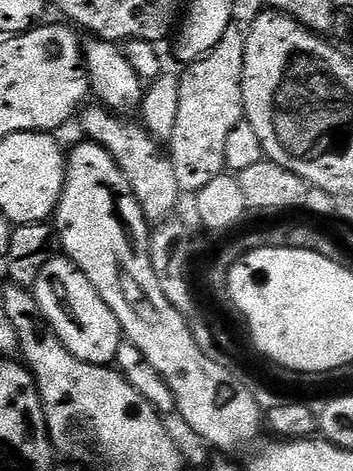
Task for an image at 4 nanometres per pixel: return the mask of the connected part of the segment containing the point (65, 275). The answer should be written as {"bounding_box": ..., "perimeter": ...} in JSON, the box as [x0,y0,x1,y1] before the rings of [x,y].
{"bounding_box":[34,255,122,367],"perimeter":[[[63,255],[52,257],[36,277],[34,296],[41,317],[56,332],[70,355],[91,365],[108,367],[115,362],[122,340],[118,319],[114,311],[106,307],[102,295],[94,291],[94,283],[86,279],[86,275],[75,263]]]}

